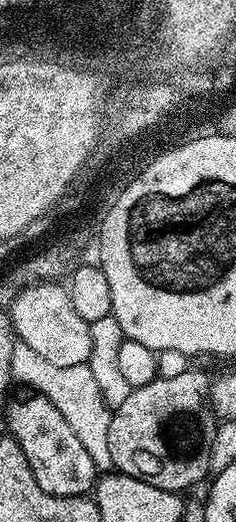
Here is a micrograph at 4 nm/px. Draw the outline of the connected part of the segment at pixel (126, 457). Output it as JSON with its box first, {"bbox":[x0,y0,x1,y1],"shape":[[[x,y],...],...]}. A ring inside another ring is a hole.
{"bbox":[108,367,220,494],"shape":[[[188,367],[183,373],[171,377],[158,375],[154,381],[138,388],[131,388],[128,399],[113,410],[111,426],[108,427],[108,448],[111,451],[113,468],[119,473],[152,483],[169,493],[181,494],[211,476],[212,439],[216,439],[220,421],[209,400],[208,390],[211,378],[201,369]]]}

